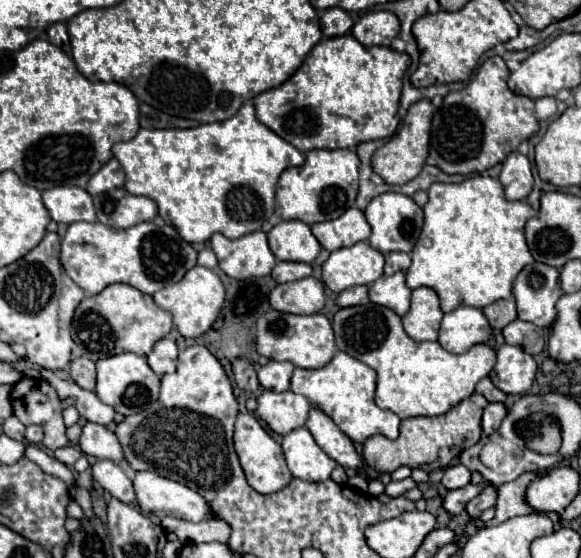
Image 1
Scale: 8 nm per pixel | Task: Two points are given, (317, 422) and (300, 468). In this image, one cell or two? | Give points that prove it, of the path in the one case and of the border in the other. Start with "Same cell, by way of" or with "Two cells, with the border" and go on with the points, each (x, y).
Two cells, with the border (305, 425), (313, 435), (313, 438), (315, 438), (315, 442), (323, 449), (323, 452), (326, 452), (333, 458), (338, 465)

